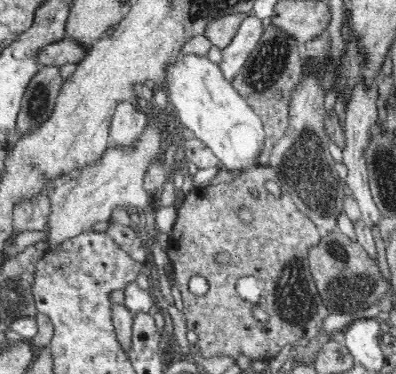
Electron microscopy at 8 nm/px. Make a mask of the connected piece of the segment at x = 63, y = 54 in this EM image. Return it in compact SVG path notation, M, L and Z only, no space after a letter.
M63 39L46 45L38 53L38 66L79 64L88 55L87 46L73 39Z

